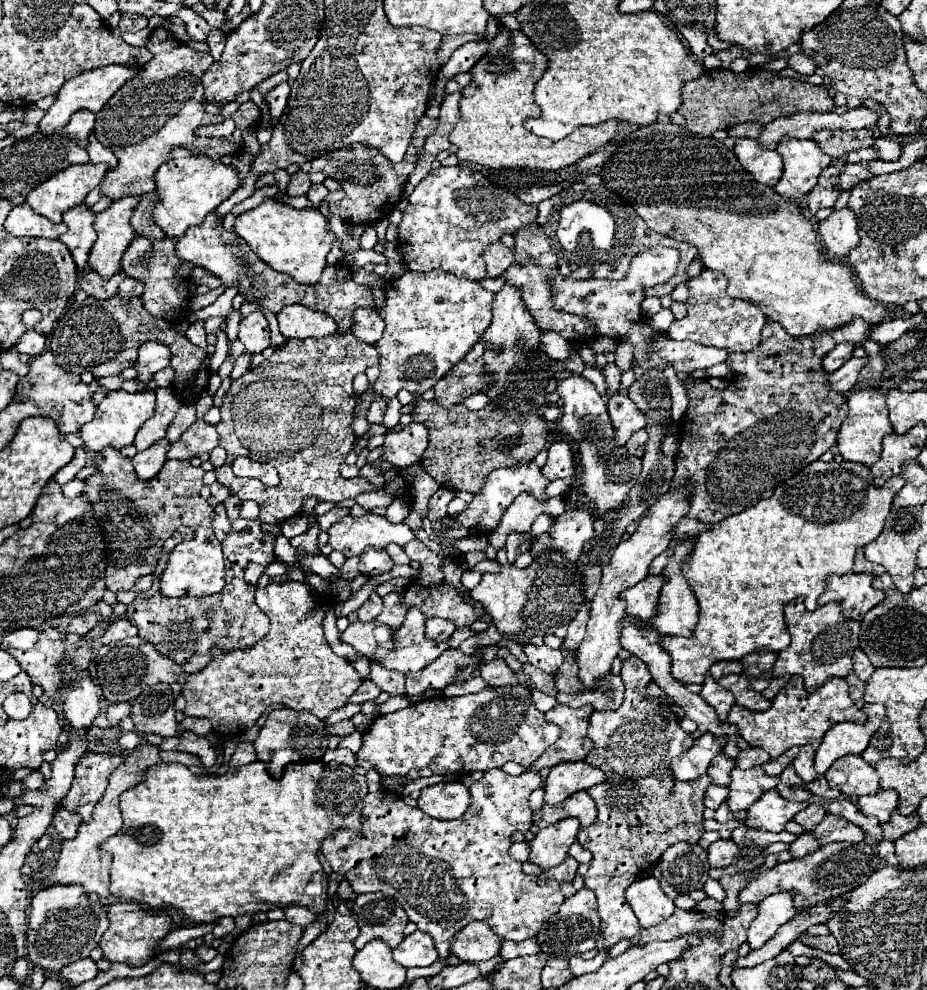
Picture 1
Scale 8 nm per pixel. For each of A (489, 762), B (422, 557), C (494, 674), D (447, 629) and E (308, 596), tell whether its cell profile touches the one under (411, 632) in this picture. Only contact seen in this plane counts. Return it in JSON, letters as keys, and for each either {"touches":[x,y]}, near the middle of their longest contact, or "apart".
{"A":"apart","B":{"touches":[419,608]},"C":"apart","D":{"touches":[424,627]},"E":"apart"}

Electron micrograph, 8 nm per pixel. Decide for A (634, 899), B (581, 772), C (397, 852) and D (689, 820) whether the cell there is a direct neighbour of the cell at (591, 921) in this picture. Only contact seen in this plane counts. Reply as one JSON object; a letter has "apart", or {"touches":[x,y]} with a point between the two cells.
{"A":"apart","B":"apart","C":{"touches":[551,915]},"D":{"touches":[596,906]}}

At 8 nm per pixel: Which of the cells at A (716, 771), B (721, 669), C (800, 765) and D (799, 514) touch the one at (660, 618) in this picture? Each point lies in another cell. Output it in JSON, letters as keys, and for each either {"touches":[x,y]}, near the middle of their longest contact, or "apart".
{"A":"apart","B":"apart","C":"apart","D":{"touches":[694,595]}}

